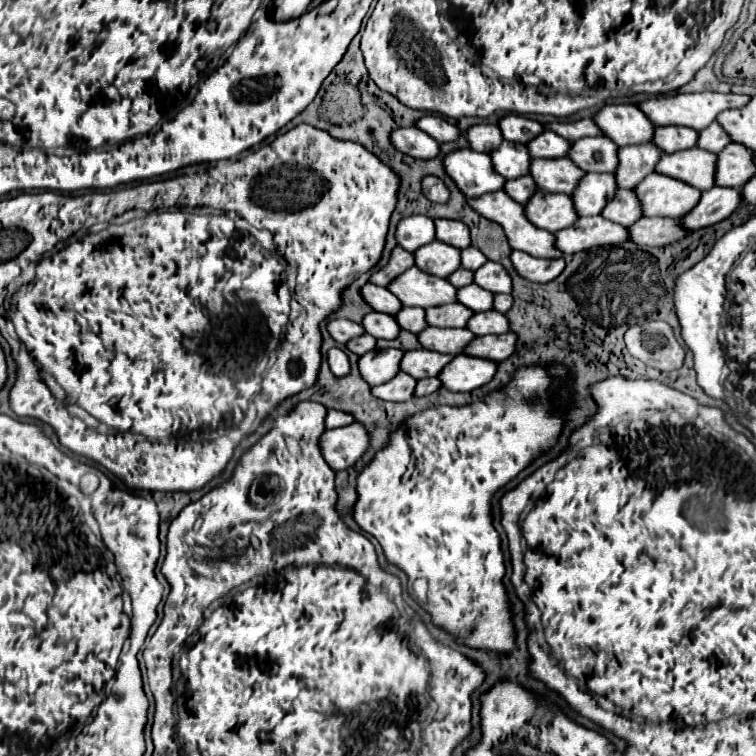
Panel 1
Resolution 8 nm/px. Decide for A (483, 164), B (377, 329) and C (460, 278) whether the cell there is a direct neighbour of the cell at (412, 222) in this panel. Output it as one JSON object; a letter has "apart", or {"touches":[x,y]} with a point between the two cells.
{"A":"apart","B":"apart","C":"apart"}

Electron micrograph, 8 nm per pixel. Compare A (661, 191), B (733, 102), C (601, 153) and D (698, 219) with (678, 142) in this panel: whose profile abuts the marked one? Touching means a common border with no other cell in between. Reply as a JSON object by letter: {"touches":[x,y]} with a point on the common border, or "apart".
{"A":"apart","B":{"touches":[679,125]},"C":"apart","D":"apart"}

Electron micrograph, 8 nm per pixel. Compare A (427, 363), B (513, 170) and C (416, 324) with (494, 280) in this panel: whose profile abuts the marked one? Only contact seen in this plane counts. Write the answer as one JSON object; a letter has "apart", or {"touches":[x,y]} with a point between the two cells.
{"A":"apart","B":"apart","C":"apart"}

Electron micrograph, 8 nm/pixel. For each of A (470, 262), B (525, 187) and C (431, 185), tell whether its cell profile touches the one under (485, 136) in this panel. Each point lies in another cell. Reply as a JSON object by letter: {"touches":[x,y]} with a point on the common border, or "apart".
{"A":"apart","B":"apart","C":"apart"}

